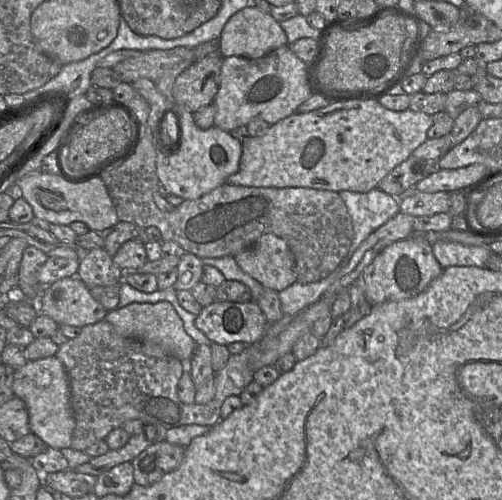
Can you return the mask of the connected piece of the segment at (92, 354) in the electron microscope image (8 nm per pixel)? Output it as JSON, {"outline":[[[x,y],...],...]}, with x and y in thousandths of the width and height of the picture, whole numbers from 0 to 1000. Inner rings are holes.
{"outline":[[[211,640],[161,656],[159,668],[118,692],[112,714],[124,724],[141,780],[149,856],[139,896],[167,902],[255,840],[319,850],[329,858],[363,850],[422,854],[438,838],[438,818],[456,792],[476,792],[504,762],[496,732],[494,690],[478,708],[458,710],[448,732],[426,748],[428,790],[410,808],[359,802],[353,766],[365,748],[357,718],[343,712],[309,716],[291,710],[275,680],[241,672]]]}

